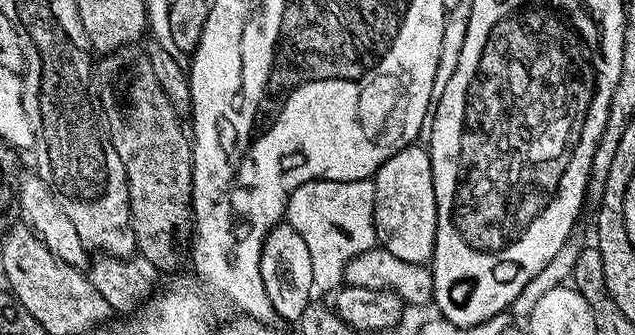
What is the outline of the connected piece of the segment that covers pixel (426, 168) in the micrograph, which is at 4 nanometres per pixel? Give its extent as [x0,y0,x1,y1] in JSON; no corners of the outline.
[374,143,438,265]

